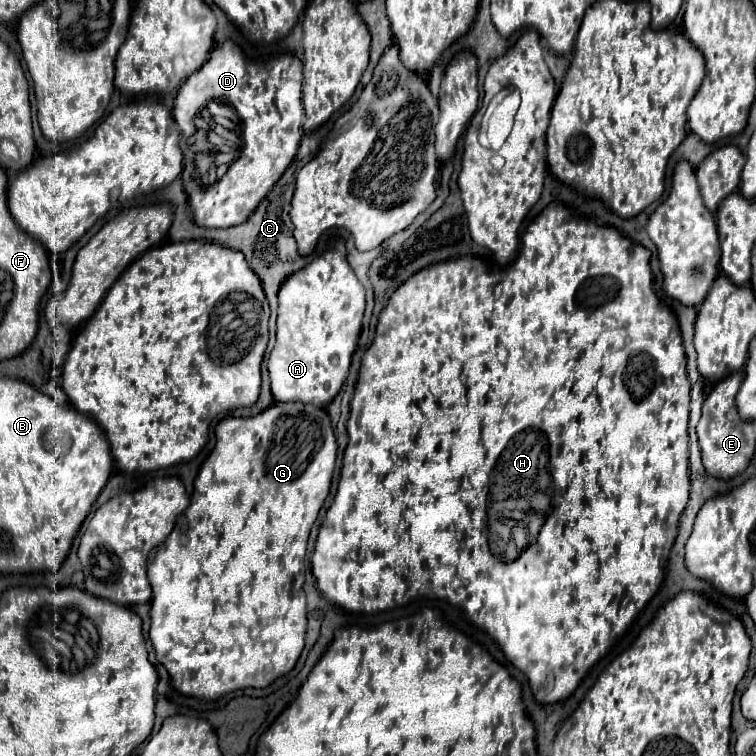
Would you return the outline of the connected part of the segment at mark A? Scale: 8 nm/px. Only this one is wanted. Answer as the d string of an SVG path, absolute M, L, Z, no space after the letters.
M343 240L287 278L279 290L277 340L267 364L273 398L327 406L347 380L363 312L365 288L347 264Z

